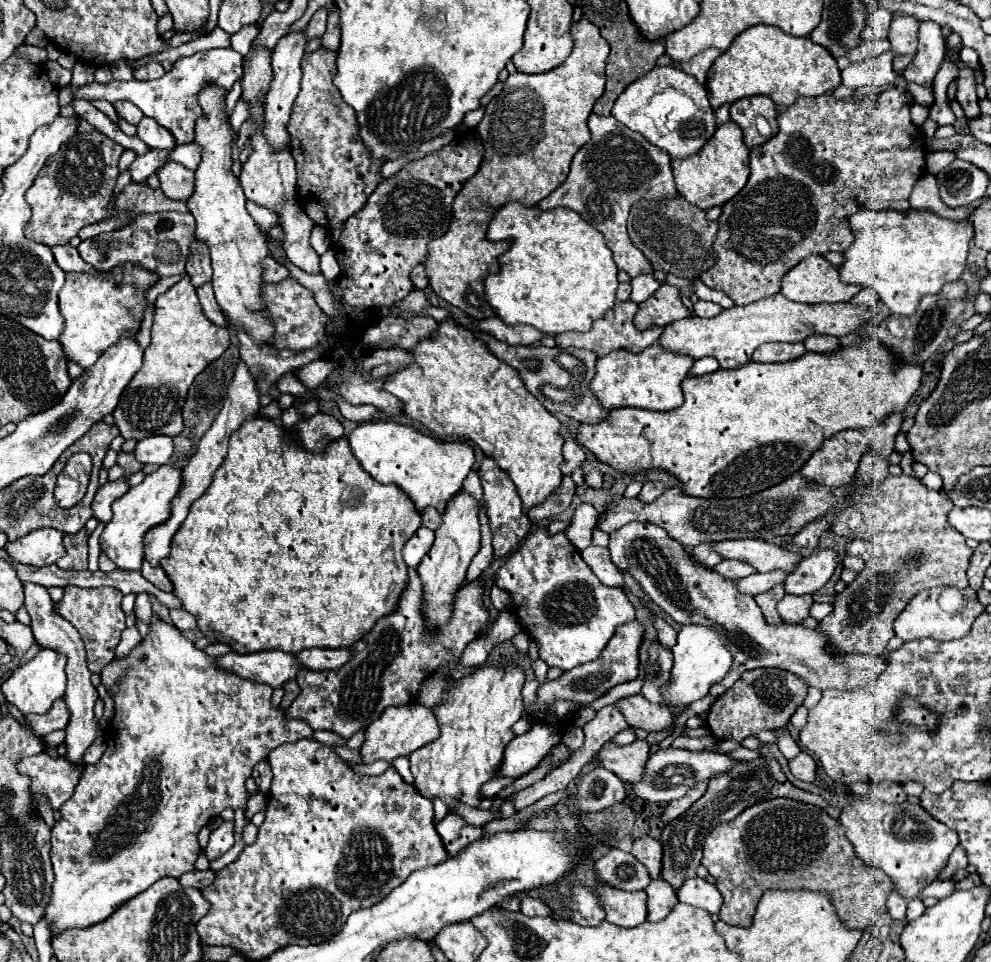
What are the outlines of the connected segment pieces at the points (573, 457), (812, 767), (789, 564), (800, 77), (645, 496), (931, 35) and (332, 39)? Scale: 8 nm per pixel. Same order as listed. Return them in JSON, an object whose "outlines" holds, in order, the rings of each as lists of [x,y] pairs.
{"outlines":[[[[562,425],[562,439],[564,439],[564,449],[562,449],[562,455],[566,459],[566,467],[564,467],[564,473],[572,473],[576,467],[582,465],[582,461],[586,459],[584,457],[584,451],[580,449],[580,445],[576,443],[574,435],[570,433],[570,429],[566,425]]],[[[802,751],[796,759],[790,761],[790,771],[800,781],[814,781],[816,769],[818,769],[816,759],[812,759],[812,755],[808,755],[806,751]]],[[[738,539],[738,541],[720,541],[714,543],[714,549],[724,559],[740,559],[750,563],[758,573],[770,573],[774,569],[782,569],[786,573],[798,567],[802,555],[788,551],[784,547],[772,545],[762,539]]],[[[754,25],[742,31],[732,41],[730,49],[714,61],[708,75],[708,99],[712,109],[718,109],[724,103],[732,103],[730,117],[734,123],[738,123],[738,127],[742,127],[744,143],[752,149],[768,141],[768,137],[762,137],[756,129],[756,115],[764,115],[772,131],[776,133],[776,105],[788,107],[798,97],[824,95],[828,91],[834,91],[840,83],[842,77],[836,59],[824,47],[812,43],[810,37],[794,37],[774,25]]],[[[646,481],[642,491],[640,491],[640,495],[638,495],[638,499],[644,501],[644,503],[652,503],[662,493],[664,493],[664,483],[660,483],[660,481]]],[[[932,21],[918,23],[918,53],[912,63],[904,69],[904,79],[924,85],[934,79],[942,57],[946,51],[946,41],[940,33],[940,25]]],[[[334,9],[328,15],[328,29],[322,35],[322,47],[328,49],[328,51],[336,51],[340,47],[340,25],[338,23],[340,23],[338,21],[338,11]]]]}

